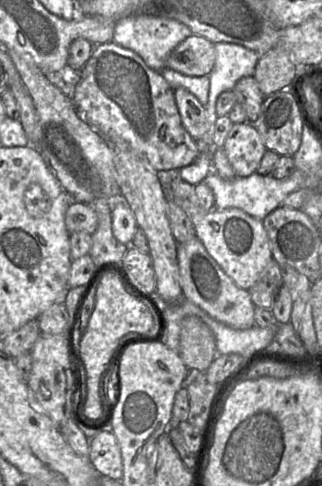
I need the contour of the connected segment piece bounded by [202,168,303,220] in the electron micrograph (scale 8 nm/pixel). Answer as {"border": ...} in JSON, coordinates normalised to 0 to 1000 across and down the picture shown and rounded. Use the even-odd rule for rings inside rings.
{"border":[[[916,346],[913,354],[882,368],[857,368],[845,360],[807,360],[798,354],[767,364],[689,368],[668,354],[652,354],[627,374],[665,397],[668,430],[742,428],[783,447],[817,453],[839,436],[876,424],[876,416],[901,397],[941,387],[941,354]]]}

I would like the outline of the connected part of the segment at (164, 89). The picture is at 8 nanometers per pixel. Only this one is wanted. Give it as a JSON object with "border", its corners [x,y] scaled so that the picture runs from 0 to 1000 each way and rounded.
{"border":[[[351,86],[301,91],[258,140],[239,148],[245,167],[227,187],[224,212],[242,241],[351,305],[407,307],[481,352],[559,350],[615,323],[615,300],[565,257],[537,183],[500,150],[463,140],[425,109]]]}

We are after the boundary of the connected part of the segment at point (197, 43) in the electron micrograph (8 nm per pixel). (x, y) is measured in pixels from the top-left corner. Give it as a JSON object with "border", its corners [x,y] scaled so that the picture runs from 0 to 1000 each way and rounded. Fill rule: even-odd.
{"border":[[[593,70],[534,103],[512,140],[578,156],[649,156],[668,119],[665,91],[627,74]]]}

